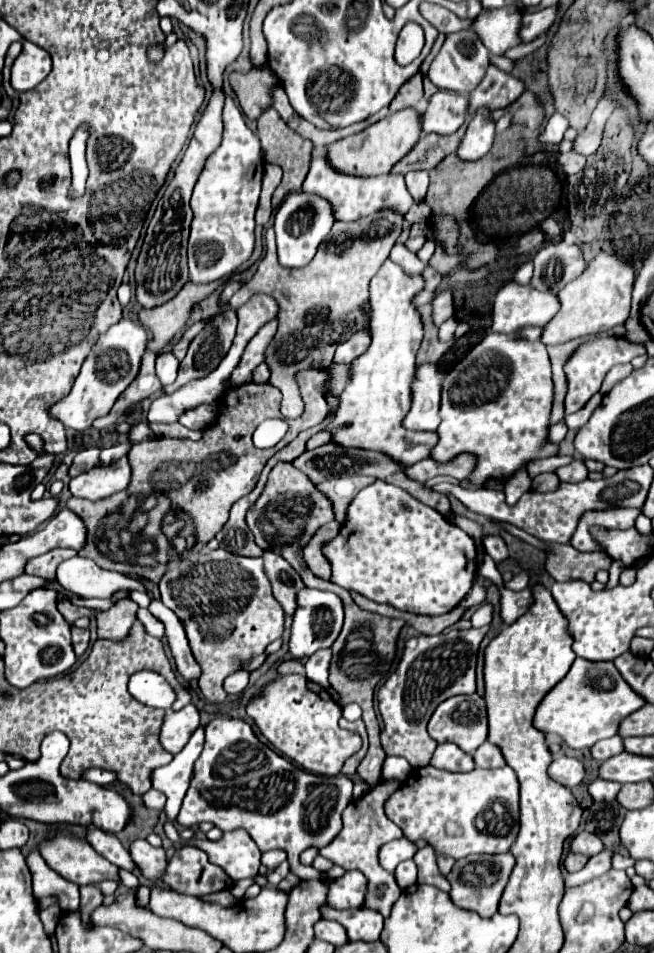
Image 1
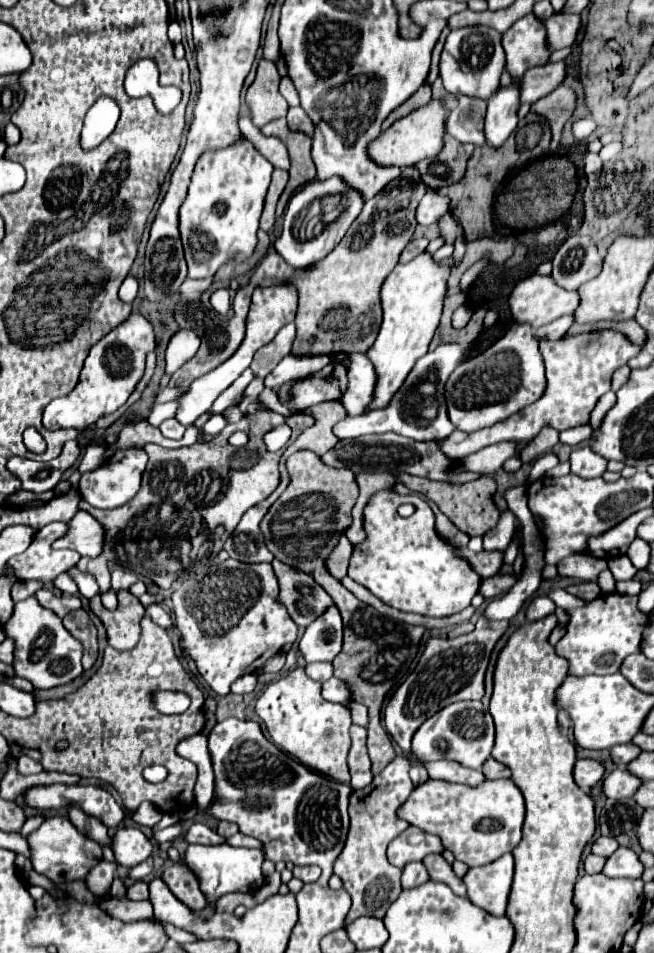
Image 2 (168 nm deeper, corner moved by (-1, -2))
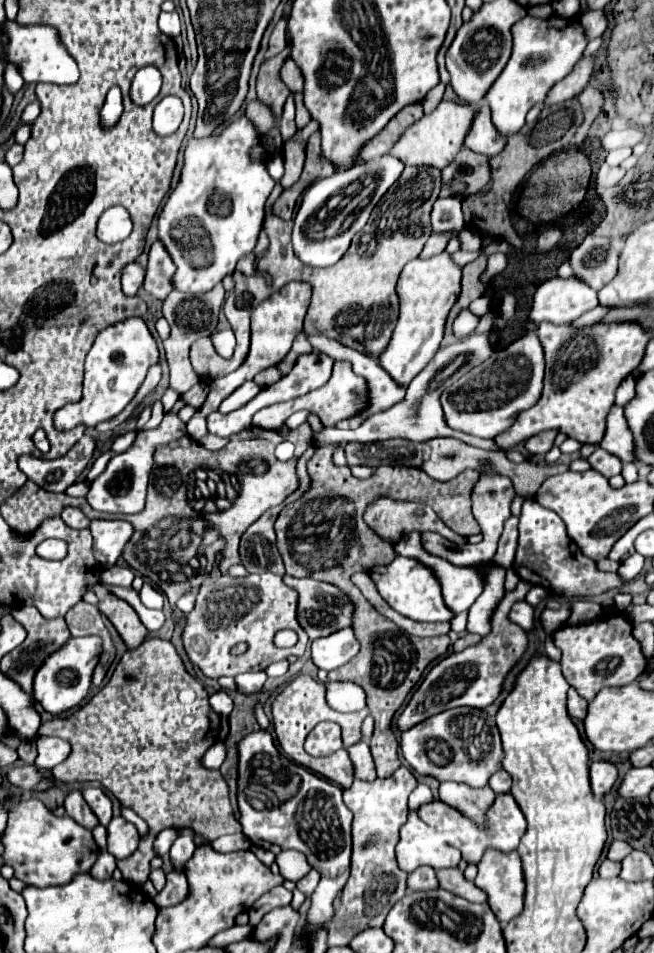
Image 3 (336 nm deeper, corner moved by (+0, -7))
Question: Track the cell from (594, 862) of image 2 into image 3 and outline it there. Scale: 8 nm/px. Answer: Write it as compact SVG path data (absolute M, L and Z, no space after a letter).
M604 860L604 862L600 864L600 868L598 868L598 874L600 874L600 878L614 878L614 876L620 874L620 870L622 870L622 864L620 864L620 862Z

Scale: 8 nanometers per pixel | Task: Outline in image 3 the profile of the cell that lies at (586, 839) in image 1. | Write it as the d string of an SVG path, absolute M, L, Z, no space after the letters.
M612 842L612 846L610 846L610 850L608 850L608 858L610 860L614 860L614 862L620 862L620 860L624 860L630 852L632 852L634 848L630 848L630 844L626 844L626 842Z

